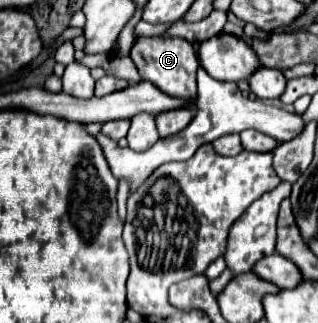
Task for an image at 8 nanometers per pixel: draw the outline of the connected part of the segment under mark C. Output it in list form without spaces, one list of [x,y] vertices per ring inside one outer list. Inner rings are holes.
[[[137,37],[135,45],[131,49],[131,59],[139,69],[141,79],[151,81],[155,87],[159,87],[163,93],[183,99],[183,103],[195,103],[197,101],[197,69],[199,69],[199,59],[193,49],[193,45],[185,39],[179,37]]]

